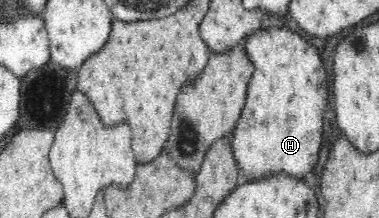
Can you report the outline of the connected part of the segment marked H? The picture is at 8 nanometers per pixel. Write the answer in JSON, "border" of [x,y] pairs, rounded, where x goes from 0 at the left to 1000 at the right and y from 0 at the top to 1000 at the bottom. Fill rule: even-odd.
{"border":[[[752,124],[683,133],[646,183],[646,220],[670,326],[657,358],[646,477],[615,596],[607,651],[636,789],[633,826],[683,826],[726,794],[747,794],[773,817],[805,817],[826,789],[842,743],[842,679],[852,633],[852,514],[868,459],[863,339],[847,294],[836,229],[805,188],[789,151]]]}

